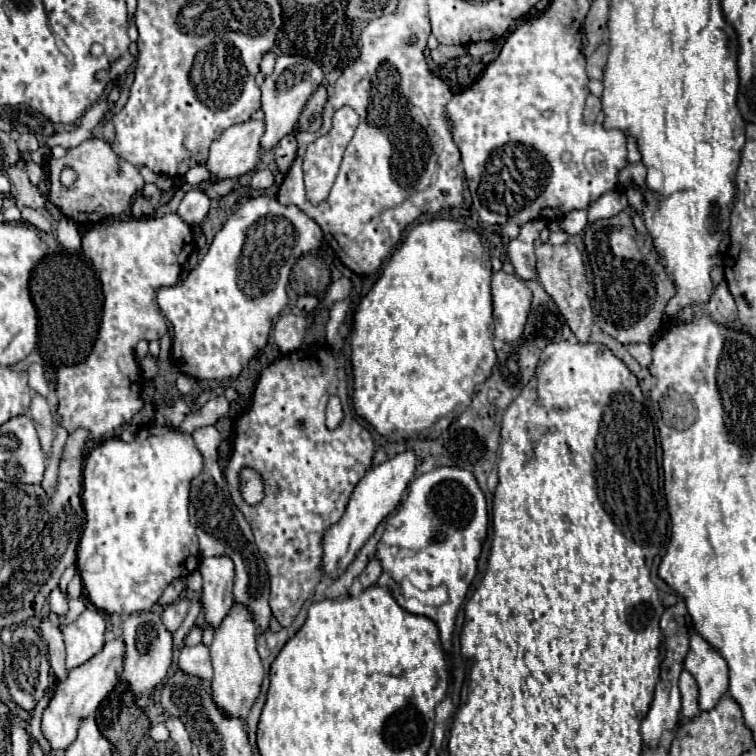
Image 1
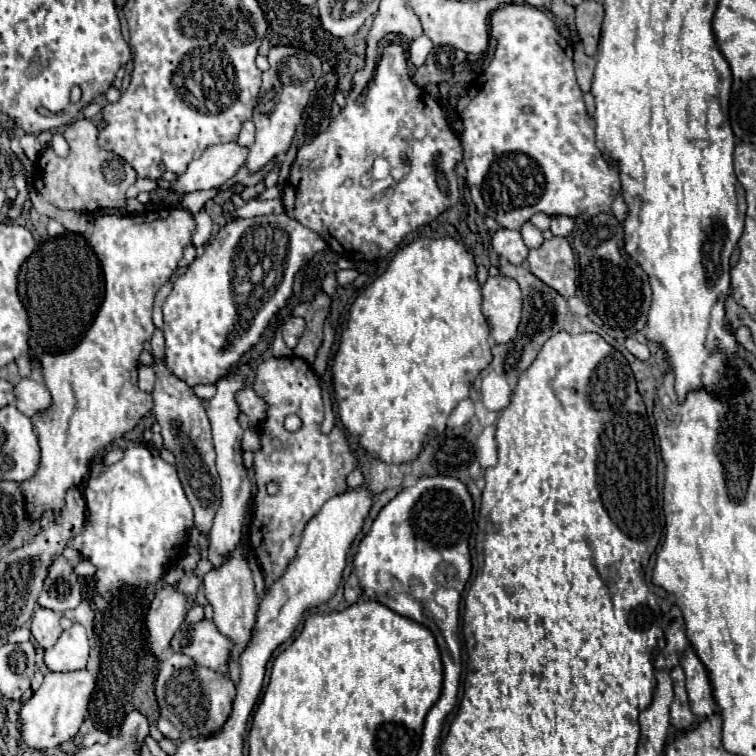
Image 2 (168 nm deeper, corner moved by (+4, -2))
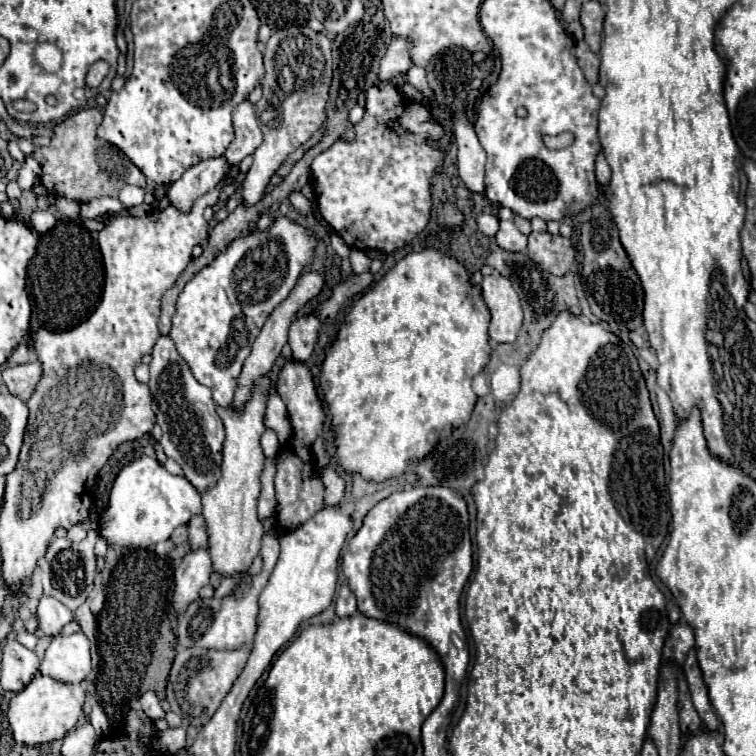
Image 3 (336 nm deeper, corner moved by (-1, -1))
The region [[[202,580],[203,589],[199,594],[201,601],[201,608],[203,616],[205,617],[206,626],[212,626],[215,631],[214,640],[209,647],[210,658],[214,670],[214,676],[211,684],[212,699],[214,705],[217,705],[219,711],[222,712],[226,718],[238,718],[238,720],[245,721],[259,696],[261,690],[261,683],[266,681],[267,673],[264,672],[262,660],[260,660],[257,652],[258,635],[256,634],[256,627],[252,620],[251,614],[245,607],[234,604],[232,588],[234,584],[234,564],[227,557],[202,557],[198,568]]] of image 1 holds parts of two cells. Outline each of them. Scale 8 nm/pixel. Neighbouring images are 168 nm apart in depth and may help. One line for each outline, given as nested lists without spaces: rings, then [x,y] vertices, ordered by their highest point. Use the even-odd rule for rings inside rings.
[[[202,557],[198,570],[203,580],[199,598],[205,624],[217,631],[234,604],[234,564],[227,557]]]
[[[233,604],[231,611],[215,631],[214,640],[209,647],[214,670],[211,684],[212,699],[226,718],[245,721],[259,696],[261,683],[266,681],[262,660],[257,652],[258,635],[251,614],[245,607]]]

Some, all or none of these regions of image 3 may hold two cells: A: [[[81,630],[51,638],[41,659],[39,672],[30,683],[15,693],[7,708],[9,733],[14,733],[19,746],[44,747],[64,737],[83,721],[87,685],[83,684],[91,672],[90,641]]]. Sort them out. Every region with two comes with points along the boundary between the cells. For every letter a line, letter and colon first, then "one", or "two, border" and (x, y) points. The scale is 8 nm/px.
A: two, border (38, 672), (67, 682), (82, 682)

